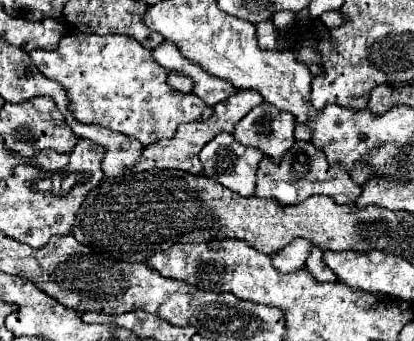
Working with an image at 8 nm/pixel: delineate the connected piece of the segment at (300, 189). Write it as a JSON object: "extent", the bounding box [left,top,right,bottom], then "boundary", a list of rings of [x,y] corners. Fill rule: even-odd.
{"extent":[256,141,360,205],"boundary":[[[296,141],[280,159],[274,163],[270,157],[264,157],[258,165],[258,181],[256,181],[258,197],[272,197],[282,205],[302,203],[310,195],[328,195],[336,203],[352,203],[360,195],[360,185],[356,185],[346,169],[338,163],[328,163],[324,151],[314,147],[312,141]]]}

